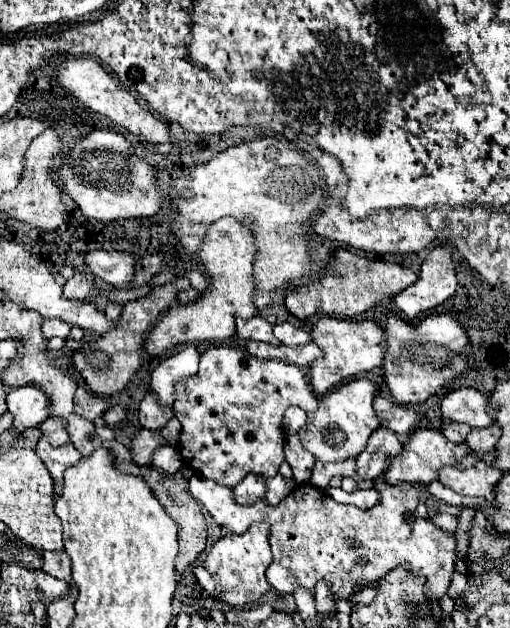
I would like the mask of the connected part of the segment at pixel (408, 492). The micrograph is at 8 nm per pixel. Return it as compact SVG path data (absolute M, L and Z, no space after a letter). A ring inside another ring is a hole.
M196 473L190 477L190 493L206 507L220 527L226 527L232 533L244 533L254 521L266 521L270 525L274 561L266 571L266 579L278 593L294 593L298 587L314 593L316 583L324 581L332 589L334 601L346 599L350 605L354 605L354 601L358 601L358 605L370 605L376 597L378 581L382 581L388 571L404 567L414 577L426 579L424 589L430 601L440 601L440 597L446 595L454 573L454 535L416 513L418 491L414 491L414 485L388 485L382 477L374 481L378 483L376 489L382 493L382 499L366 511L352 505L340 505L326 491L310 483L296 485L278 507L268 507L262 499L254 505L238 505L230 487L218 485ZM352 593L358 595L354 601L350 597Z

